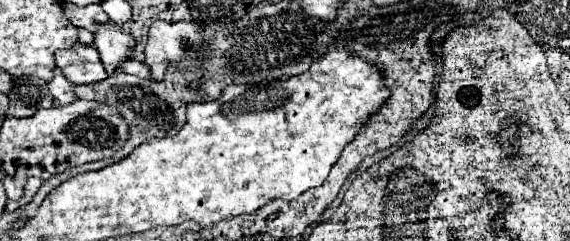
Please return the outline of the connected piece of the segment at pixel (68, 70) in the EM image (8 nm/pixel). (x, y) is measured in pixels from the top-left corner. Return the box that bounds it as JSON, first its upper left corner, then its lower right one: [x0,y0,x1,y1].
[55,42,107,84]

